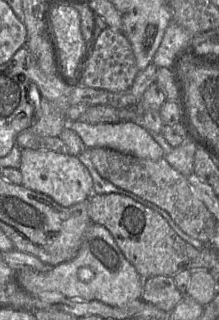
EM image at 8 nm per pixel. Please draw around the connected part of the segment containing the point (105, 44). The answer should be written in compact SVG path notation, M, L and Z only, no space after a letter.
M107 27L95 40L83 85L122 92L131 87L139 72L127 37L123 32Z

